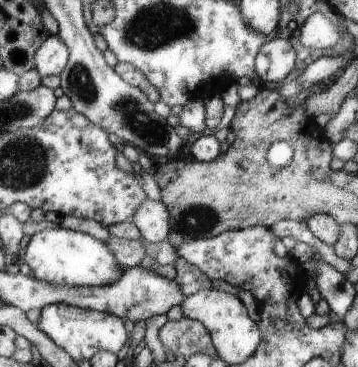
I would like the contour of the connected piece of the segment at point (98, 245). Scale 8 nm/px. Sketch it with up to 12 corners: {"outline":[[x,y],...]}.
{"outline":[[60,226],[31,236],[29,275],[54,287],[122,277],[107,244]]}

